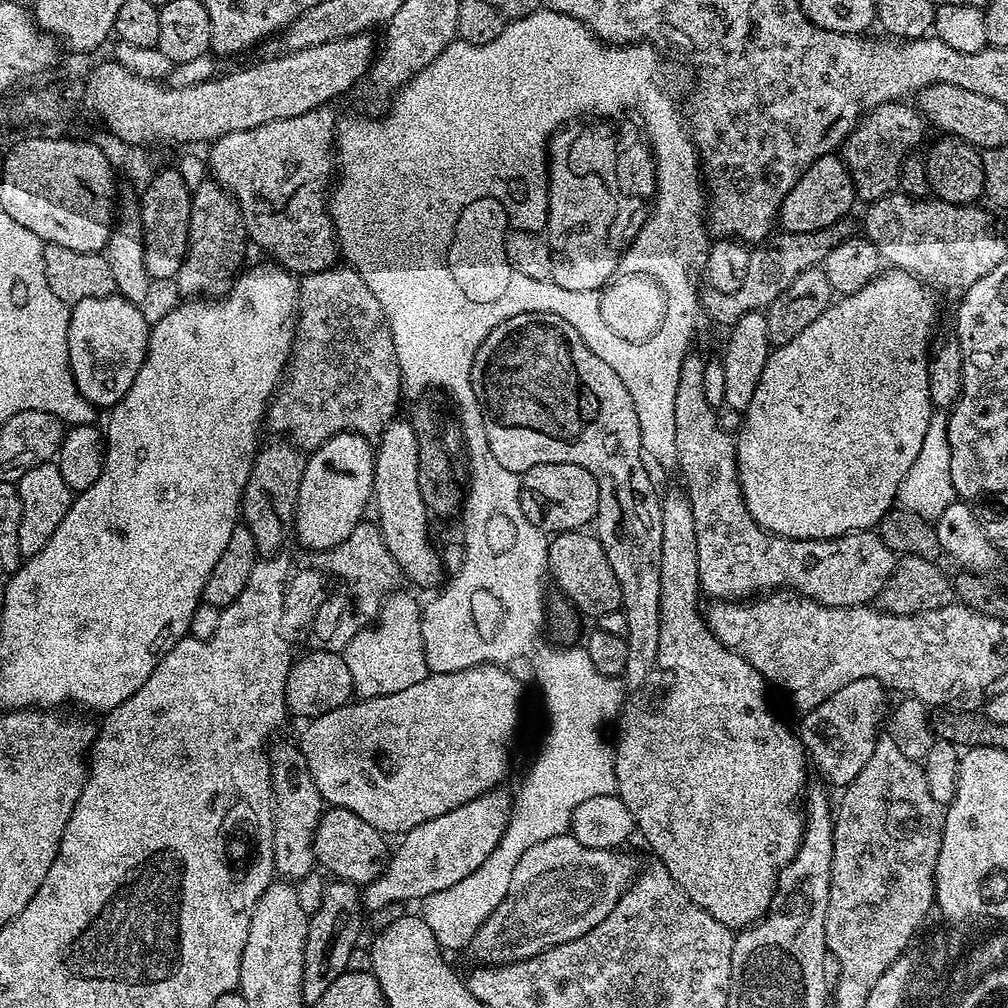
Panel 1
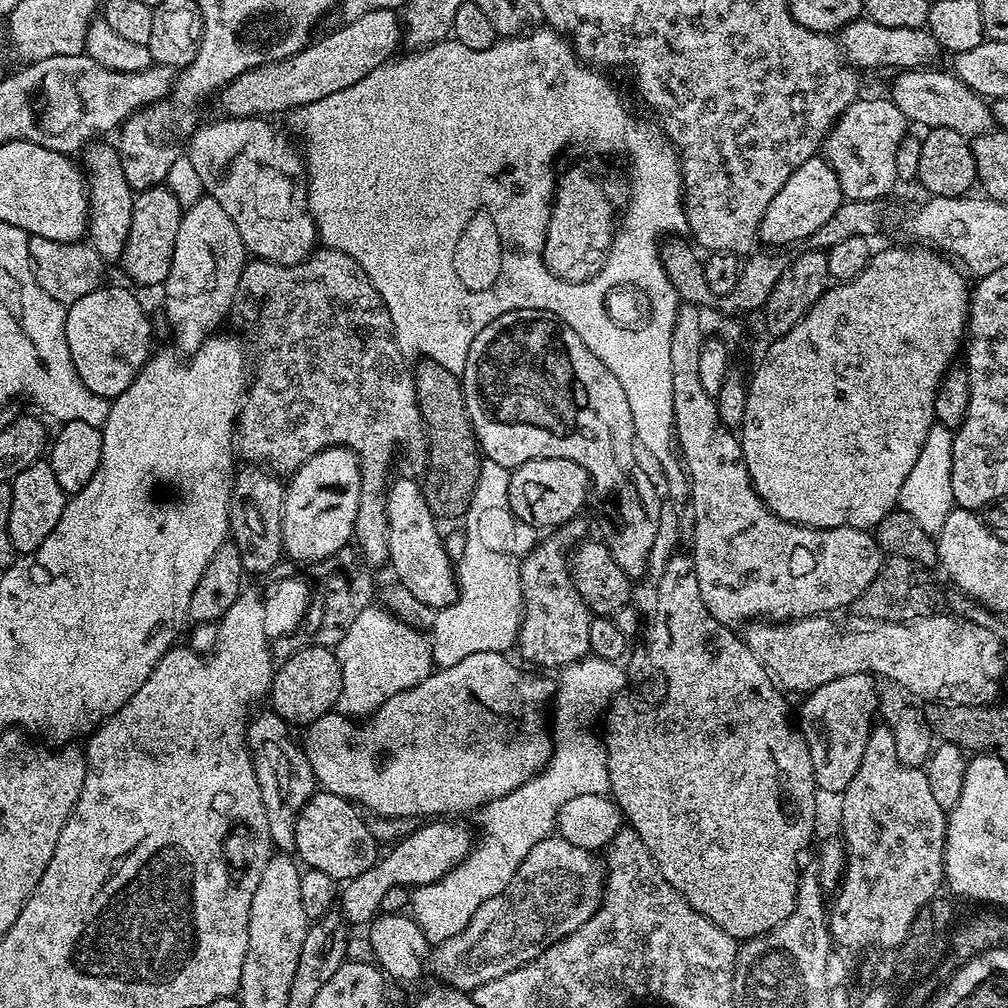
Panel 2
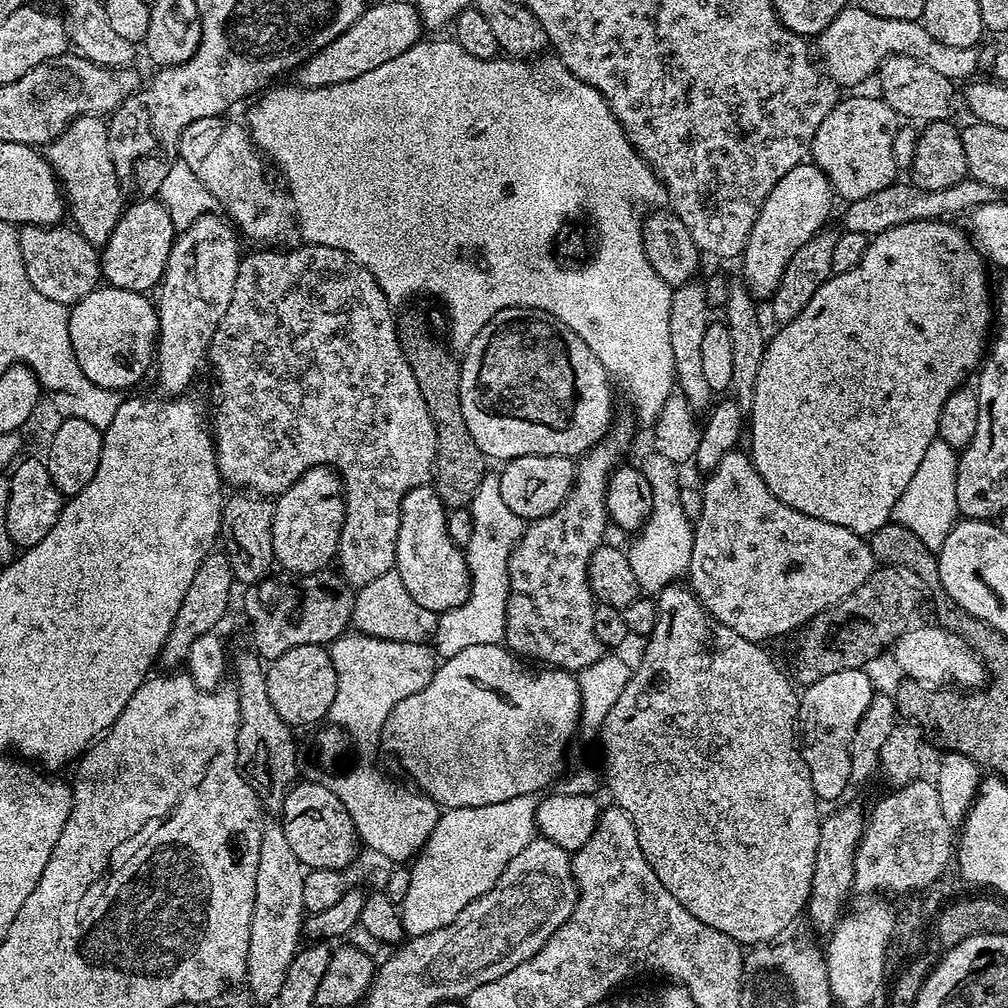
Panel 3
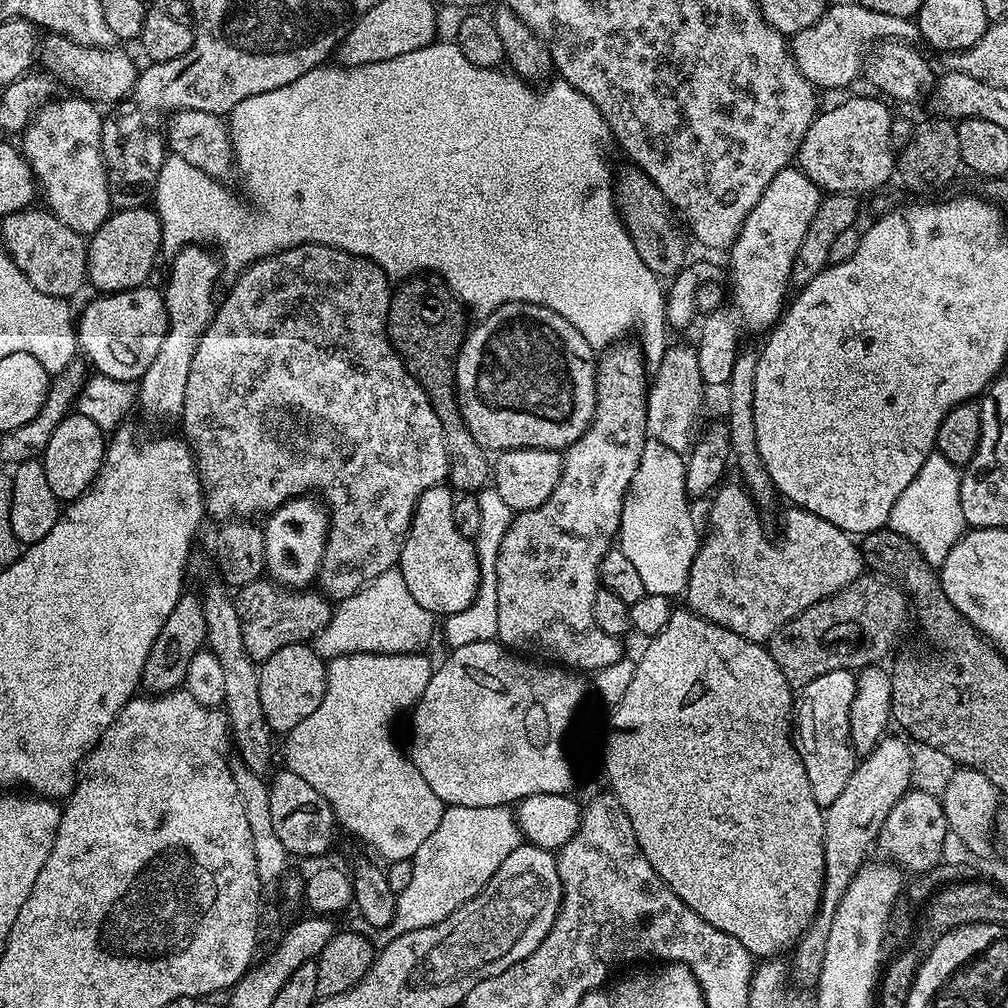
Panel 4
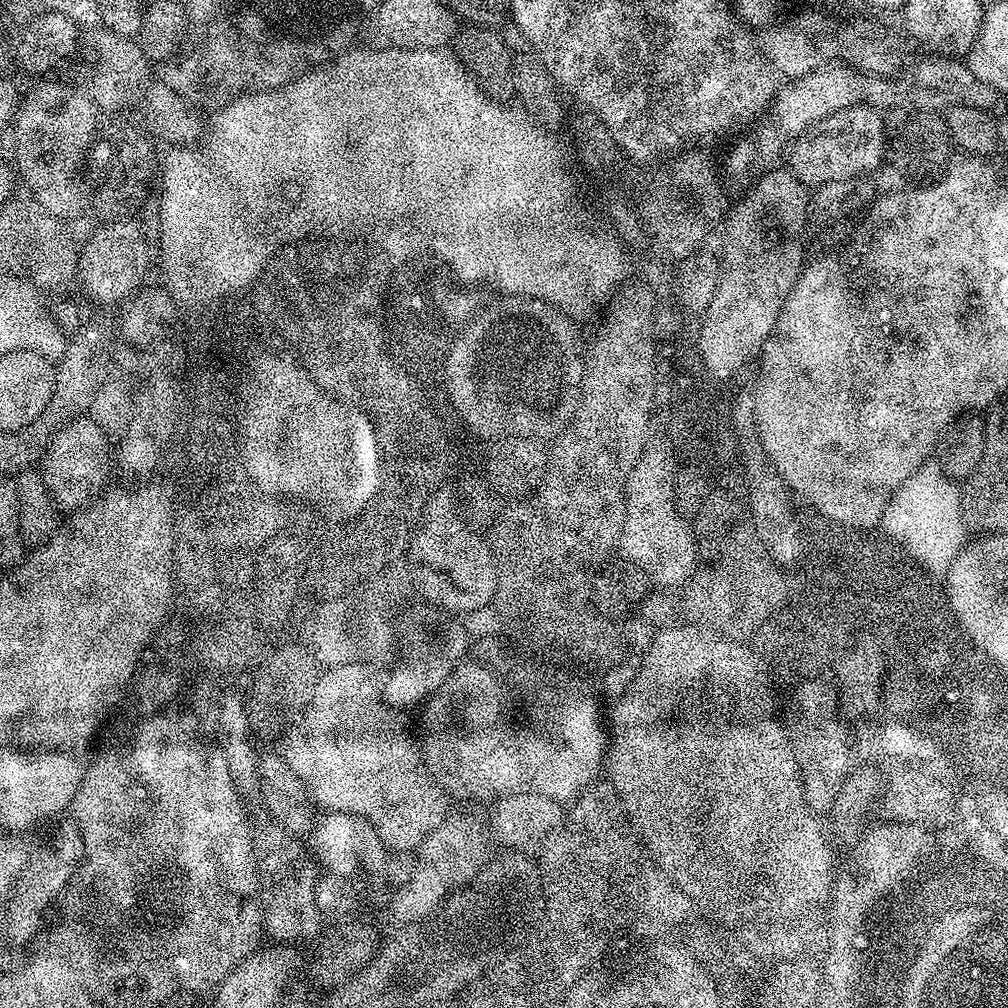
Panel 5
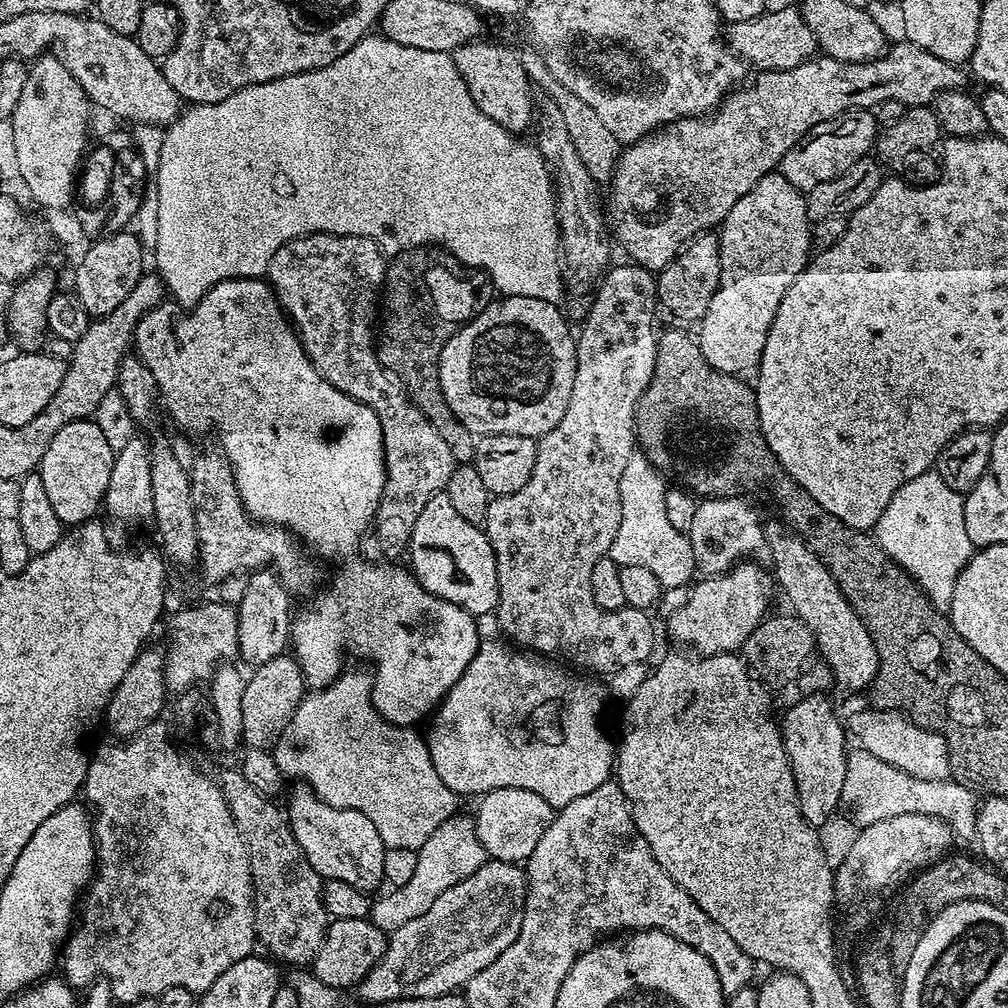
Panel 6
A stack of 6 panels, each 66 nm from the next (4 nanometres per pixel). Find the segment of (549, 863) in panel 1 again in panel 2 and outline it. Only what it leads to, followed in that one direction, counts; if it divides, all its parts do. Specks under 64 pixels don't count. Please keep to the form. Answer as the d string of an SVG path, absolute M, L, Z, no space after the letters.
M553 834L538 842L526 858L514 870L514 878L510 878L510 886L502 890L502 894L494 894L490 902L482 902L470 922L452 938L446 938L435 945L430 952L430 968L441 985L456 988L459 992L471 992L486 982L494 982L494 978L502 978L502 974L510 974L510 970L518 970L526 962L538 958L548 949L548 945L566 938L582 922L600 909L600 899L604 896L605 869L601 861L596 860L591 851L582 846L570 846L558 834Z

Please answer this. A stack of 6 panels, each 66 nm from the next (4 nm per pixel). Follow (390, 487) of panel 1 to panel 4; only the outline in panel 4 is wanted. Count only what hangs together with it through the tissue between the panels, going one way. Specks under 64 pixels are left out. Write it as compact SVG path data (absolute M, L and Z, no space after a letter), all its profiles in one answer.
M442 483L420 495L412 515L412 524L408 527L404 544L400 548L398 565L415 601L436 618L447 618L466 610L480 589L480 563L476 557L476 546L469 537L462 535L458 526L454 526L454 492L451 490L453 491L447 483Z

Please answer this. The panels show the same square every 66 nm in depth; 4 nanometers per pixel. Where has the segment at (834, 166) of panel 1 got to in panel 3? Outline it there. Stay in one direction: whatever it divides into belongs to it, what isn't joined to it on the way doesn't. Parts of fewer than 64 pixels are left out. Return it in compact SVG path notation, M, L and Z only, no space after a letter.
M811 162L794 166L794 170L790 170L790 174L783 176L778 186L770 190L766 202L762 202L762 210L754 222L754 230L750 230L750 238L742 253L742 282L753 297L771 297L786 270L788 260L794 258L794 254L798 254L798 250L802 250L806 242L810 242L813 234L829 223L832 200L834 201L832 183Z

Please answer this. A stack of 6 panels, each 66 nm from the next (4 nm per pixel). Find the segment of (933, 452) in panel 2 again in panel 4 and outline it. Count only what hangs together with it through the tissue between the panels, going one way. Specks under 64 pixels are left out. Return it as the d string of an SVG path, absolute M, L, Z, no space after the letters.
M932 451L926 462L922 462L922 470L918 470L914 482L898 494L894 510L890 510L887 527L902 534L902 538L910 538L910 542L918 546L922 558L933 566L943 562L966 531L960 497L960 473L961 469L951 464L942 453Z

